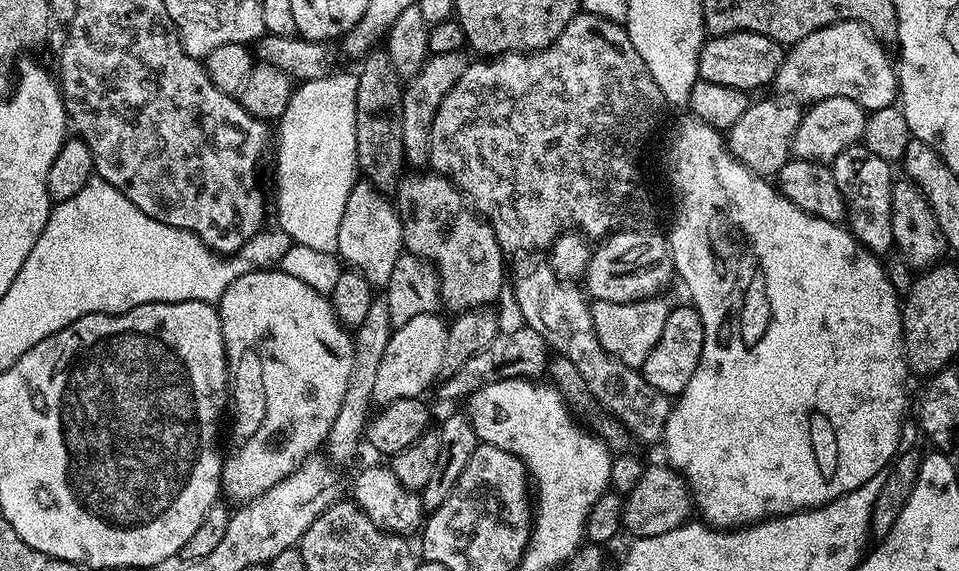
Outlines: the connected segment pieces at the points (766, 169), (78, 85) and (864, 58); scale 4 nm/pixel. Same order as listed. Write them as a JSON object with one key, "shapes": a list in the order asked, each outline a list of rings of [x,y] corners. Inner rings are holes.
{"shapes":[[[[776,98],[780,100],[760,100],[748,104],[746,114],[736,116],[732,124],[732,140],[730,136],[730,151],[735,160],[742,166],[746,166],[756,176],[772,178],[784,167],[784,163],[790,158],[788,147],[792,144],[792,135],[799,133],[802,128],[802,108],[799,108],[788,98]]],[[[147,10],[137,20],[138,36],[134,37],[128,45],[112,48],[107,55],[61,55],[60,62],[68,66],[68,90],[65,89],[64,115],[67,123],[75,135],[82,141],[92,155],[92,166],[97,177],[104,179],[120,191],[126,198],[138,207],[143,214],[156,219],[166,226],[181,228],[183,231],[194,233],[207,247],[217,254],[235,254],[239,252],[246,242],[257,239],[260,227],[264,224],[264,196],[260,193],[260,184],[256,181],[256,167],[260,164],[260,155],[268,144],[269,125],[263,120],[254,118],[242,110],[239,99],[235,95],[226,93],[221,85],[208,77],[208,72],[203,68],[201,61],[195,56],[186,54],[180,41],[176,24],[162,10]]],[[[843,20],[827,24],[822,30],[807,34],[800,46],[804,49],[804,56],[789,55],[786,67],[778,70],[774,81],[774,88],[780,91],[777,93],[787,93],[784,91],[788,86],[792,90],[804,86],[807,105],[826,98],[850,98],[868,114],[897,103],[898,72],[893,57],[892,60],[888,57],[884,49],[887,47],[860,21]]]]}

